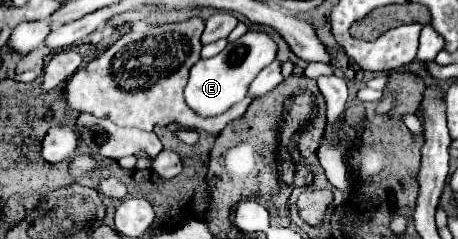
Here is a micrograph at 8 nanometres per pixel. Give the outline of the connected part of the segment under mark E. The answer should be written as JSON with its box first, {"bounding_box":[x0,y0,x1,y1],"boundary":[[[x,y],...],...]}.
{"bounding_box":[184,29,276,117],"boundary":[[[252,29],[242,35],[238,41],[228,43],[218,55],[210,59],[200,59],[190,73],[188,85],[184,89],[186,105],[196,111],[200,117],[216,117],[228,111],[232,105],[246,97],[248,85],[254,77],[274,61],[276,57],[276,43],[260,29]]]}

